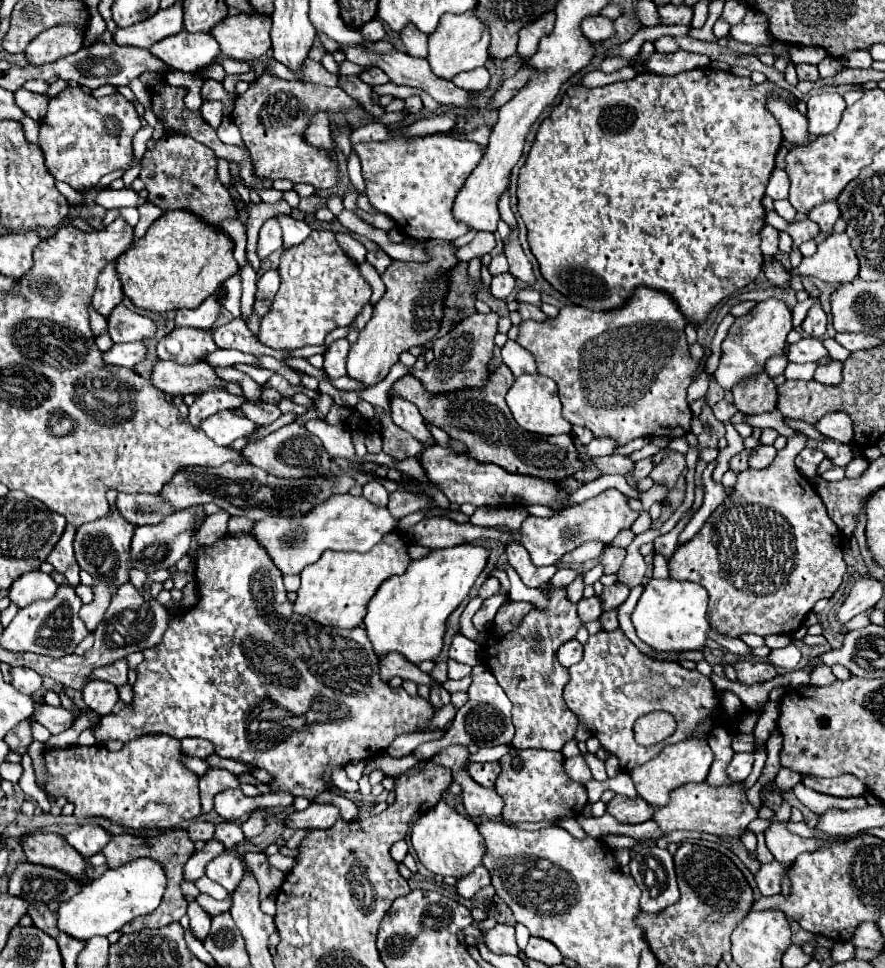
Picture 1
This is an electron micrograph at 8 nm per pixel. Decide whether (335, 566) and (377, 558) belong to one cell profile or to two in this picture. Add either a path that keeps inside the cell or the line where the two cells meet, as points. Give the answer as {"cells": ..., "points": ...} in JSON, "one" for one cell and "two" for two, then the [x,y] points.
{"cells":"one","points":[[356,559]]}

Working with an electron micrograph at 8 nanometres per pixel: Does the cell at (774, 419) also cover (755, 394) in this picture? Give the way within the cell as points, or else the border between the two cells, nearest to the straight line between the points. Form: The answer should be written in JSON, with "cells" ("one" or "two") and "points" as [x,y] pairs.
{"cells":"two","points":[[739,411],[746,415],[758,415],[766,412],[772,412],[777,408]]}

